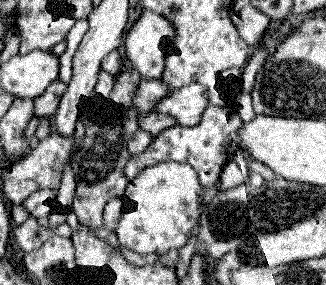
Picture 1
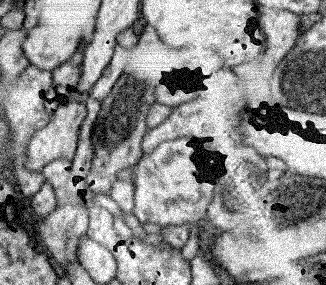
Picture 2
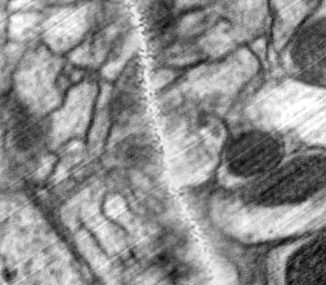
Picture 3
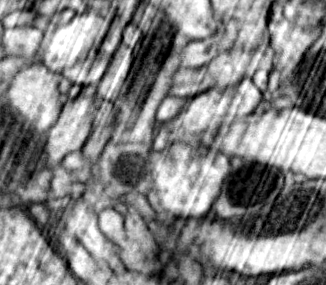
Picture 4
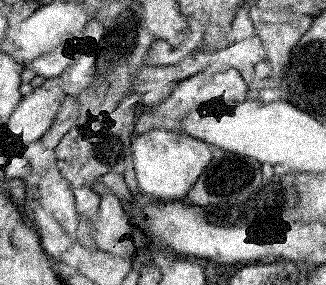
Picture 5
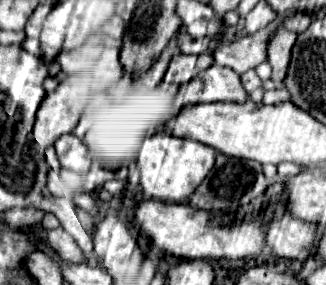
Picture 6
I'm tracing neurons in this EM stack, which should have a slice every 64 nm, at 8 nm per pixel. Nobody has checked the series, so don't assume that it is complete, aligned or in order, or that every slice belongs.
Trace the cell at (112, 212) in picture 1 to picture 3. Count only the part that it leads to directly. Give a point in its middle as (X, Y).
(140, 183)

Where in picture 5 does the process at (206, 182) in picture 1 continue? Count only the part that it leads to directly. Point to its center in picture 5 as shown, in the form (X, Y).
(209, 87)

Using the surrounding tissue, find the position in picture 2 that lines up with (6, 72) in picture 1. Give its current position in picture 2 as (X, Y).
(22, 43)

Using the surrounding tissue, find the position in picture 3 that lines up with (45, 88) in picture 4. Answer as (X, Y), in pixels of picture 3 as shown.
(49, 72)

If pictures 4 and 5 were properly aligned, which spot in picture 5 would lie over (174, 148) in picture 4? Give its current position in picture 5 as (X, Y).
(155, 132)

